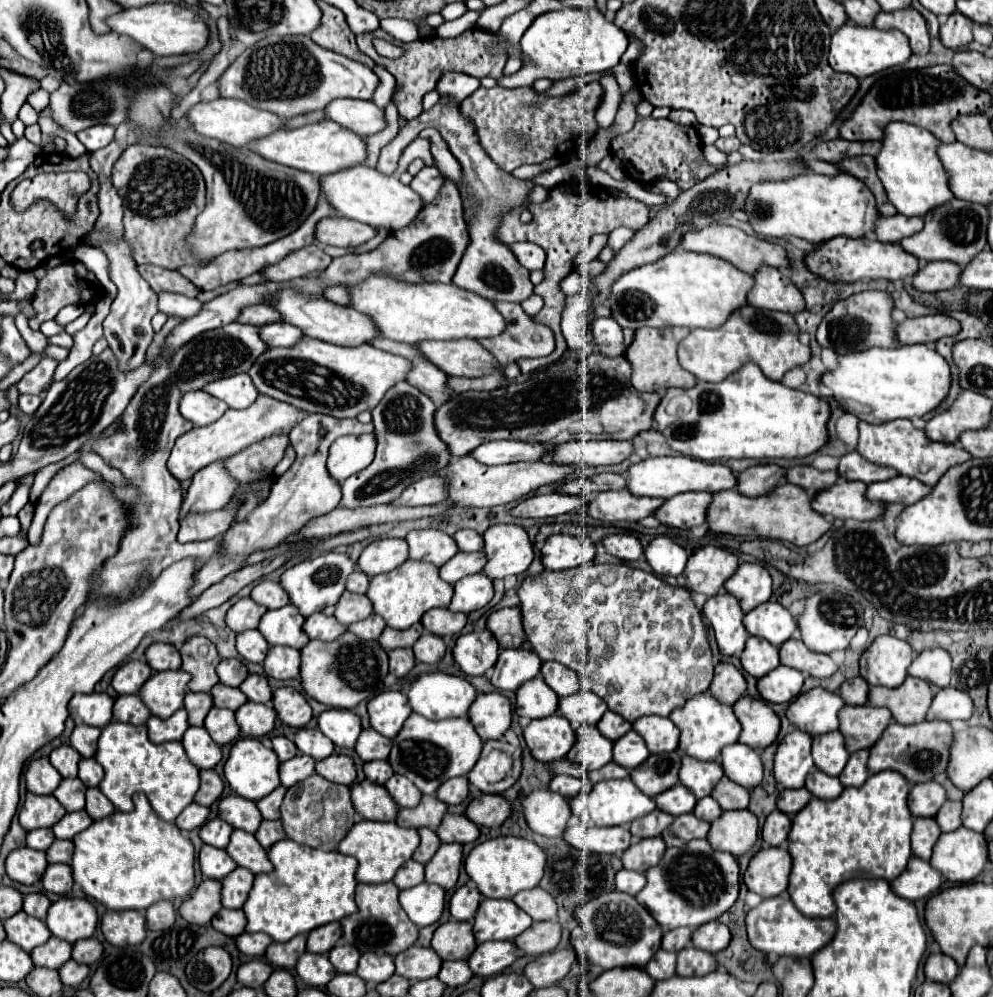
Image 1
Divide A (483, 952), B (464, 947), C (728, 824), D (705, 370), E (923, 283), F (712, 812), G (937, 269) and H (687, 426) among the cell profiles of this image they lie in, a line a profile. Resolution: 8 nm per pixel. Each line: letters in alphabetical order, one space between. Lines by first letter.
A
B
C
D
E G
F
H

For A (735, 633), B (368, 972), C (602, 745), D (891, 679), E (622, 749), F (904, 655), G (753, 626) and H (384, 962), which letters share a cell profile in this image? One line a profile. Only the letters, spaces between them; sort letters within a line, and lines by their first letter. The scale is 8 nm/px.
A
B H
C
D F
E
G

